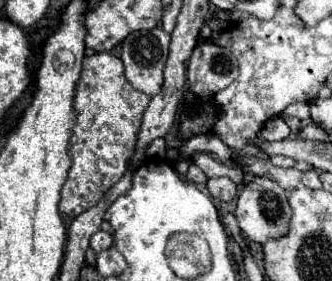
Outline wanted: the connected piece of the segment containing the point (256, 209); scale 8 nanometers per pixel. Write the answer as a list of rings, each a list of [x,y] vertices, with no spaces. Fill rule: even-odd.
[[[253,177],[243,185],[243,189],[237,195],[237,207],[235,217],[239,221],[239,227],[247,241],[263,245],[269,239],[283,237],[289,231],[289,217],[291,217],[291,205],[287,203],[285,191],[267,177]]]

